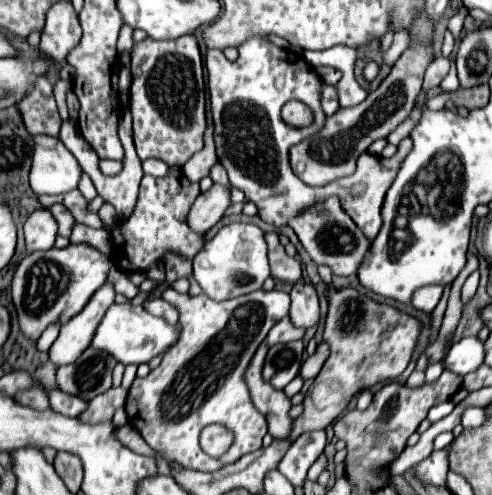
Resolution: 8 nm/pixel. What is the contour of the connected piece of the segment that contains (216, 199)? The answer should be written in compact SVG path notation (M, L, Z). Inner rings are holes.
M213 184L211 190L199 194L199 198L195 200L195 204L191 206L191 212L189 212L189 226L195 232L205 234L209 228L213 228L225 216L225 210L231 206L231 188L233 188L231 184Z

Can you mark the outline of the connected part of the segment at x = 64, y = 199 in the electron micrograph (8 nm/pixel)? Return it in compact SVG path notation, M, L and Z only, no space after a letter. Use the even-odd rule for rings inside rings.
M79 190L59 194L59 196L41 196L39 200L41 200L41 204L43 204L45 208L51 204L51 200L67 206L69 212L71 212L73 218L75 218L79 224L85 224L85 226L91 226L91 228L105 228L105 224L99 220L99 216L97 216L97 214L91 214L88 210L88 202L83 198Z

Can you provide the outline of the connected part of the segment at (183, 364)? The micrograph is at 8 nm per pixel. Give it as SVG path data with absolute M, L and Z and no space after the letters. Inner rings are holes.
M167 286L161 298L179 308L181 340L165 352L155 370L145 378L135 378L133 396L129 390L125 404L129 422L153 450L161 450L183 468L201 472L221 470L243 454L261 448L261 440L267 434L267 420L257 412L249 396L245 370L273 324L287 316L289 294L283 290L257 290L235 300L213 302L205 294L191 298ZM209 424L221 424L235 434L235 442L221 458L211 458L199 446L199 434Z

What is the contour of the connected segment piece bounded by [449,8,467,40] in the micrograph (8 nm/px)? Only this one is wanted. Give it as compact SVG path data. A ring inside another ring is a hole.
M463 8L463 12L455 14L451 20L449 20L449 30L451 34L455 36L455 40L459 40L459 34L461 34L461 28L463 28L463 18L467 16L467 8Z

